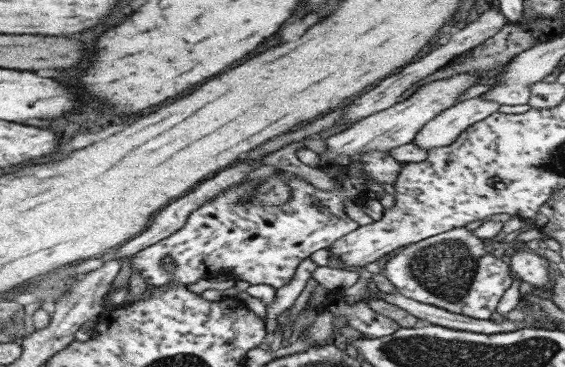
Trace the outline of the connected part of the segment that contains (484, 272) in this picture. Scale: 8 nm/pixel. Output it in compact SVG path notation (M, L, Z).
M465 227L435 234L402 246L386 261L383 275L395 292L416 302L440 307L473 319L493 318L500 296L512 282L506 258L485 252L484 239L470 235Z

